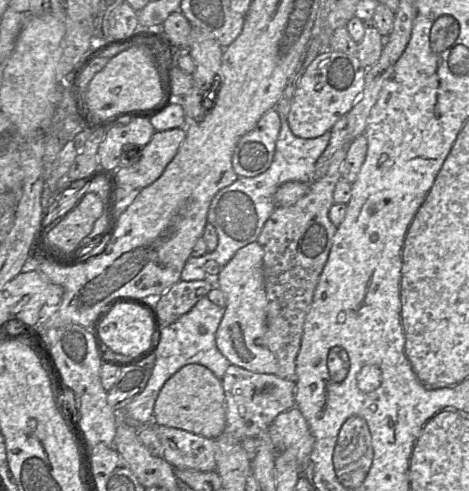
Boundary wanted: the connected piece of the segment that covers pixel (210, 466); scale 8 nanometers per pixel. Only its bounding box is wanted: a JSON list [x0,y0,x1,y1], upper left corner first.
[157,425,216,471]

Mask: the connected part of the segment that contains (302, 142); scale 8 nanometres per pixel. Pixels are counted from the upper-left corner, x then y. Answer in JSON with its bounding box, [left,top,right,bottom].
[181,121,330,281]

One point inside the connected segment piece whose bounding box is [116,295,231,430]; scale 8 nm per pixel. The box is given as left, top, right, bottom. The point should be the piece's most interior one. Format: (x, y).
(190, 339)

